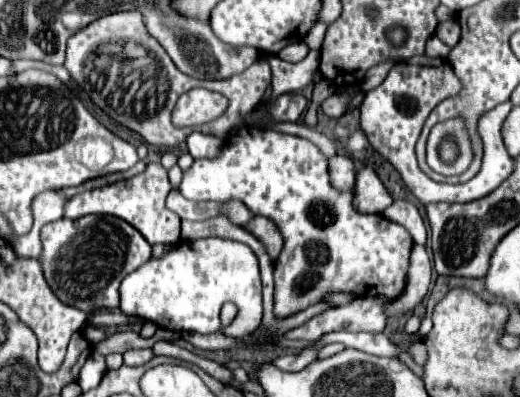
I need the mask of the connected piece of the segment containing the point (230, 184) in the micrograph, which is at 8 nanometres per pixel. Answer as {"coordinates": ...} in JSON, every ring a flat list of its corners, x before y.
{"coordinates":[[242,127,238,133,228,137,216,159,196,159,194,165,184,171,180,191,192,201,228,201,238,197,250,213,274,221,284,239,284,247,274,261,276,319,286,319,298,311,304,311,306,307,320,303,328,293,350,293,354,297,368,297,376,293,384,299,396,299,406,289,408,259,414,245,410,233,382,215,358,213,352,205,354,191,342,193,330,185,328,159,308,139,270,129,264,131,256,127]]}

